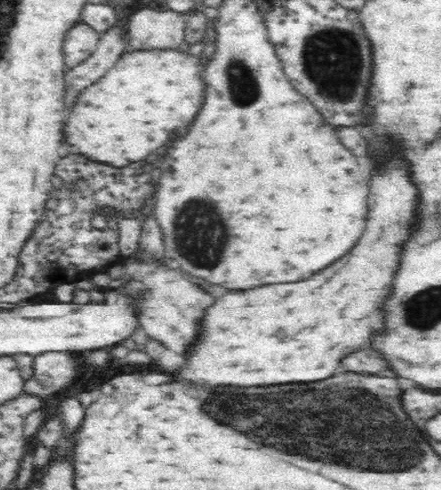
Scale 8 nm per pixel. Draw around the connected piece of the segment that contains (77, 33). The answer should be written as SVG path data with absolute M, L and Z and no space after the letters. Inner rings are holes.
M81 21L69 30L63 43L63 55L66 57L65 65L69 69L84 63L98 47L101 35Z

